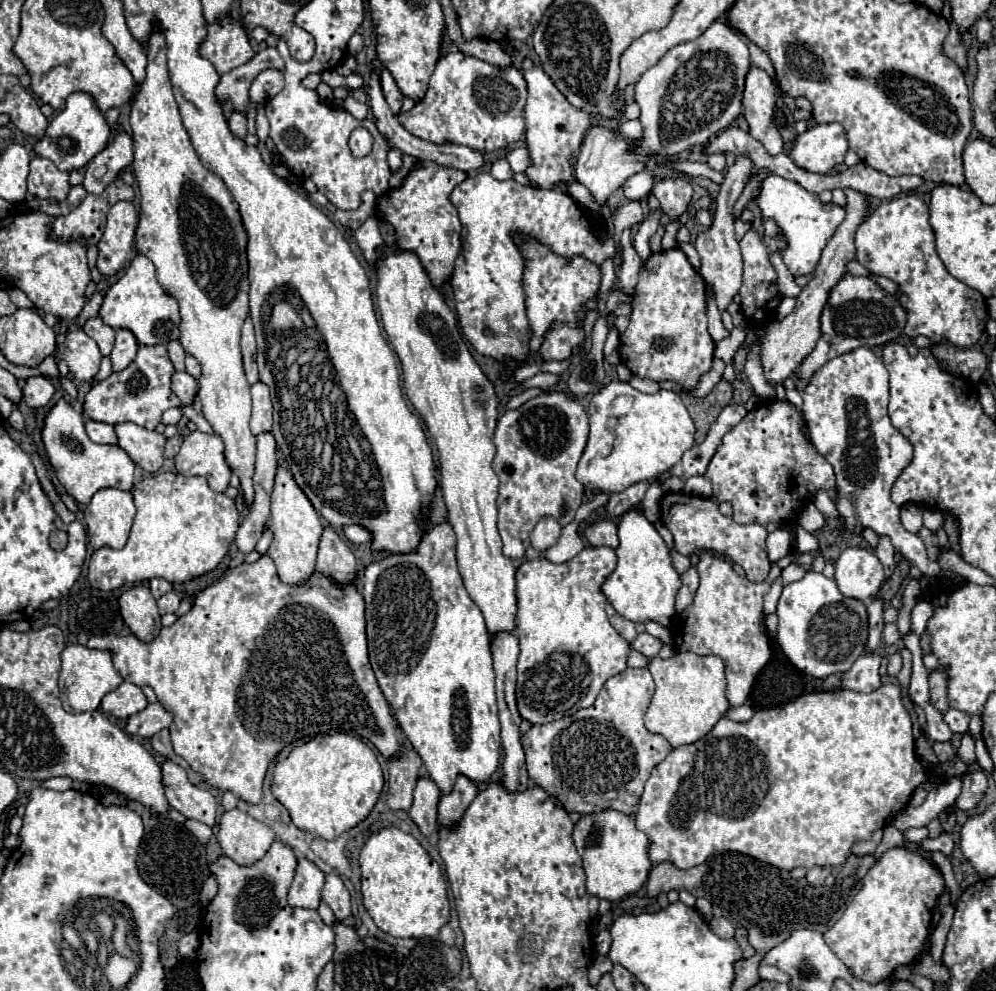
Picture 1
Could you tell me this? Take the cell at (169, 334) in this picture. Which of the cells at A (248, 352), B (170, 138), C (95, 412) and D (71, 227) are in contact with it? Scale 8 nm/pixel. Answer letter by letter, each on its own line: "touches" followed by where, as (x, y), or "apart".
A: apart
B: touches (165, 290)
C: touches (153, 344)
D: apart

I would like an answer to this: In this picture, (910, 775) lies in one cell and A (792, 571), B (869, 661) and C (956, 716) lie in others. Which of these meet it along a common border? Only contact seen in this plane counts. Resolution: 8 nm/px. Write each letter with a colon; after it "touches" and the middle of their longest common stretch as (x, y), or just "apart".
A: apart
B: touches (862, 691)
C: apart

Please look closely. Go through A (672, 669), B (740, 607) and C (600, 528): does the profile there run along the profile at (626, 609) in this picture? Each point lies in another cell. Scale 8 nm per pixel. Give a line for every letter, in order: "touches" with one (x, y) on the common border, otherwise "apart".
A: apart
B: touches (670, 620)
C: touches (617, 535)

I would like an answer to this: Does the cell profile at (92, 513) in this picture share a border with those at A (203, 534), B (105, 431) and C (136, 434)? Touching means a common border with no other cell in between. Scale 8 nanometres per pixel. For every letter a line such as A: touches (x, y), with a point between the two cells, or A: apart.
A: touches (129, 530)
B: apart
C: apart

